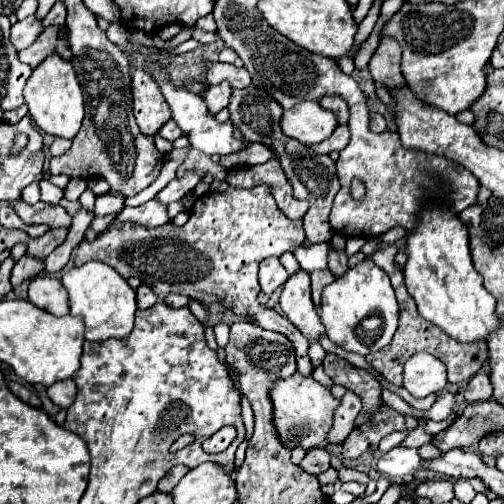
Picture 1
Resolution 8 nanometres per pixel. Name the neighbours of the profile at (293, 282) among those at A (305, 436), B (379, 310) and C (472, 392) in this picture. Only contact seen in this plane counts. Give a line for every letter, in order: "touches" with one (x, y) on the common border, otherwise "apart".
A: apart
B: touches (321, 322)
C: apart

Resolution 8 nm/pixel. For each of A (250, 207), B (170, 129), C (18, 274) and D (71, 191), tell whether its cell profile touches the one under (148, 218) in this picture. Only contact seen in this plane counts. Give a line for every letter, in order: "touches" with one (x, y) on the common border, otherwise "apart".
A: touches (138, 225)
B: apart
C: apart
D: apart

